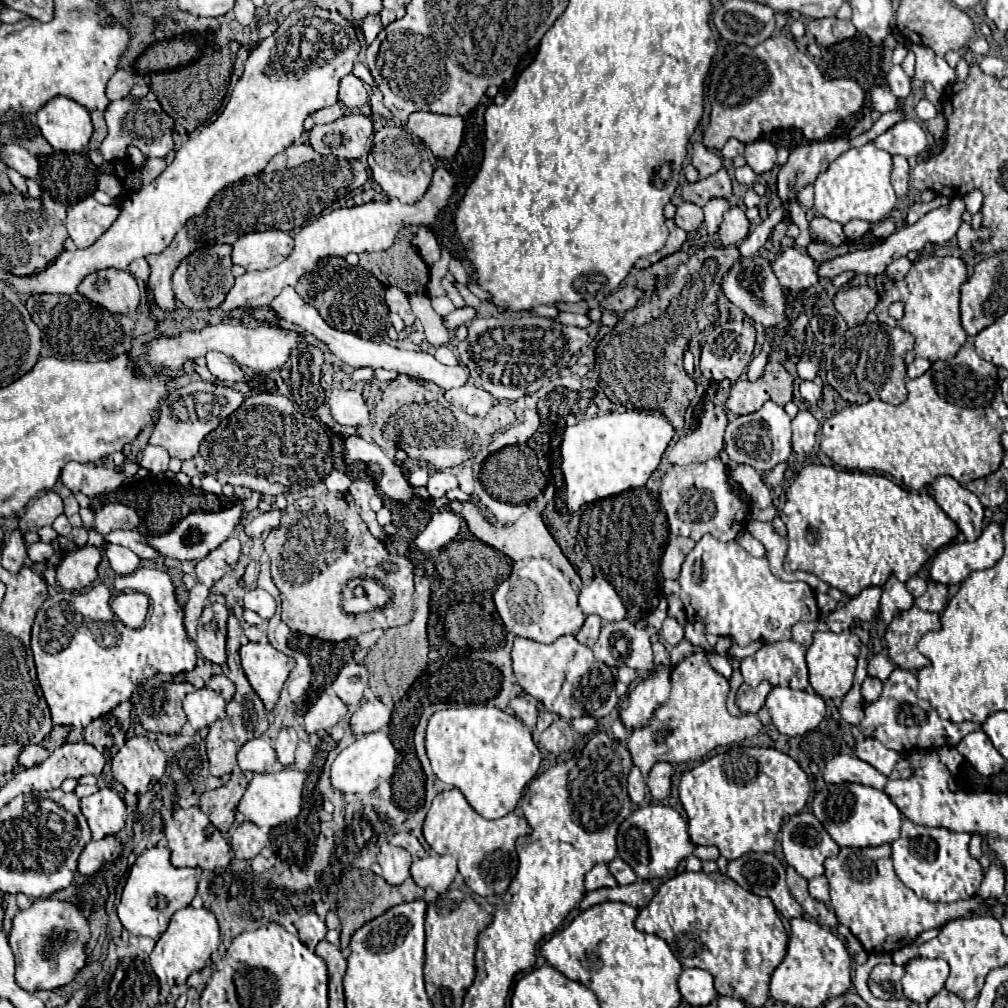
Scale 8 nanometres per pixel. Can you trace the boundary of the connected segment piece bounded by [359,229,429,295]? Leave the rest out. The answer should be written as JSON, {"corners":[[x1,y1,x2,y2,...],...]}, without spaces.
{"corners":[[403,229,389,251,365,253,359,265,371,271,383,285,395,285,407,295,421,293,429,281,429,269,413,249,409,229]]}

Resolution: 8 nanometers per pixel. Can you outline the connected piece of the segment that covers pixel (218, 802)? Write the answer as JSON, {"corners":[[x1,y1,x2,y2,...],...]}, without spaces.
{"corners":[[235,771,227,785,207,791,201,795,201,811,211,819,211,823,221,831,227,833,235,819,235,809,247,789,247,779,241,771]]}

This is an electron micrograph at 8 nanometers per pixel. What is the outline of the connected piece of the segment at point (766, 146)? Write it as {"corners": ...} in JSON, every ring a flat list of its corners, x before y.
{"corners":[[761,139,761,141,745,145,743,157,745,157,747,165,757,175,761,175,761,173,767,173,767,171,773,169,773,165,775,165,775,147,769,141]]}

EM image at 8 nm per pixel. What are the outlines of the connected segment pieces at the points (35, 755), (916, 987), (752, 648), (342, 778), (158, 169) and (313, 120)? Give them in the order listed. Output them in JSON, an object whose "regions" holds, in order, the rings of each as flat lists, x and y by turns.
{"regions":[[[27,745,21,755,19,755,19,763,23,767,33,767,33,765,39,765,41,761,45,761,45,757,49,757,49,751,41,745]],[[913,957,905,965,905,975,901,979,903,993,909,1001,925,1007,931,997,935,997,949,977,949,965,943,959]],[[756,641,751,643,746,647,739,647,739,645,733,645,731,649,729,649,729,653,735,657,733,659,733,669,739,668,739,661,743,659,743,657,747,657,747,655,753,655,757,649,760,649,763,645,765,645,764,641]],[[373,731,365,735,357,735,355,743,343,749,331,767,331,783,335,789,343,793,369,793,377,789,377,785,389,779,395,771,397,751,389,739,387,731]],[[147,159,143,175,141,175,141,183,147,185,155,177,159,177,165,171,165,167,167,167,167,159]],[[335,103,335,105,331,105,331,107,319,109,319,111,311,113,311,115,305,119,305,129,309,131,313,125,321,125,321,123,333,123,333,121,337,121,341,115,343,115,341,103]]]}

